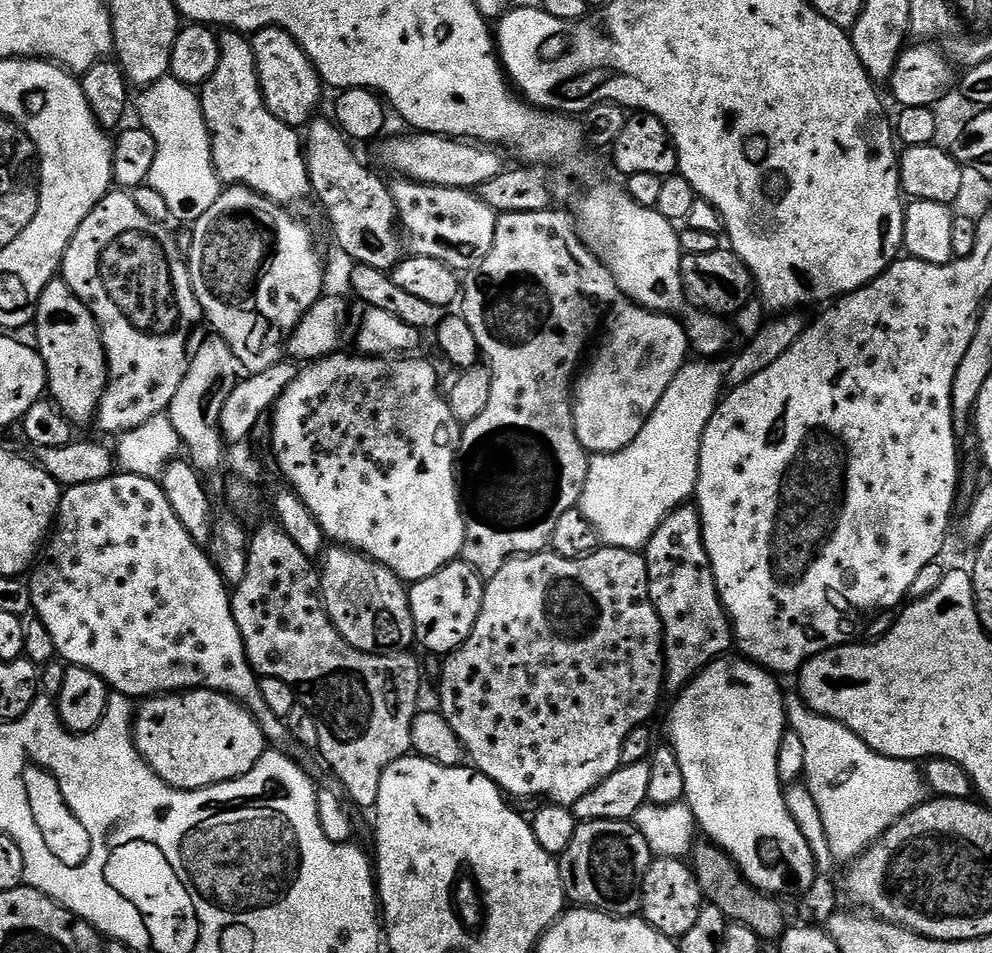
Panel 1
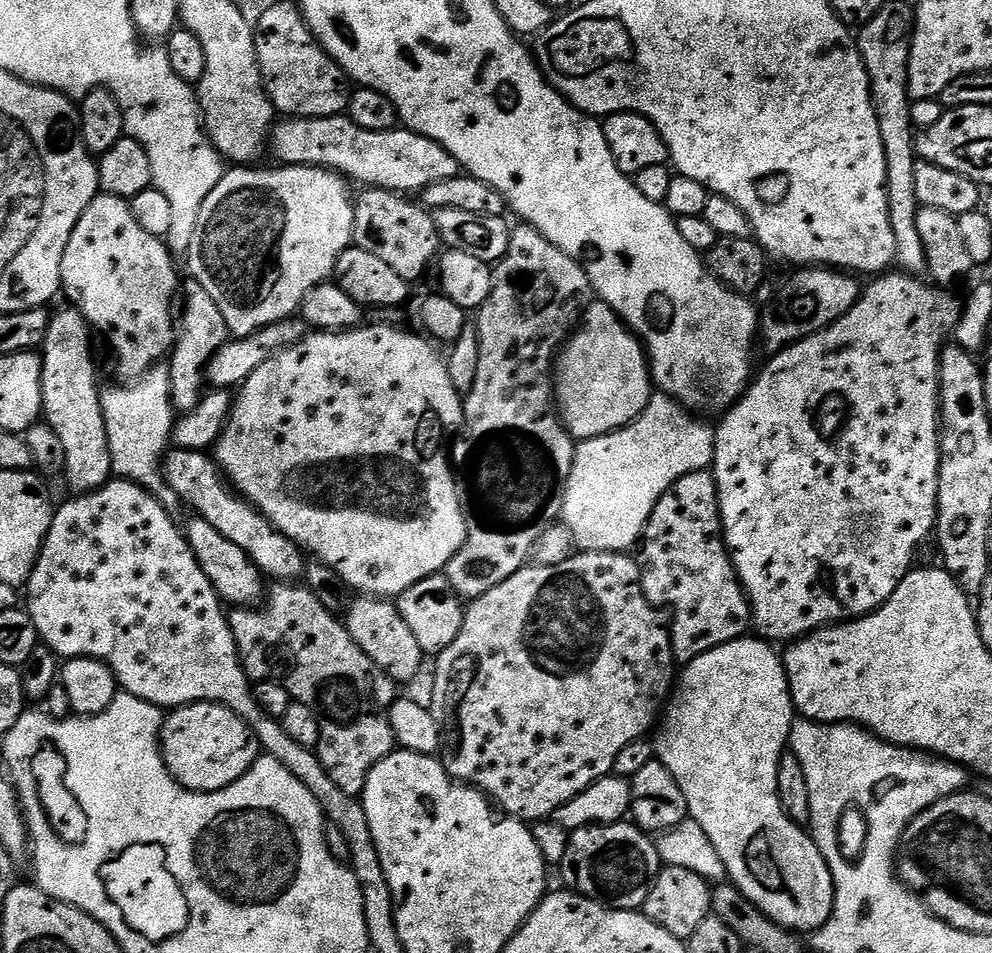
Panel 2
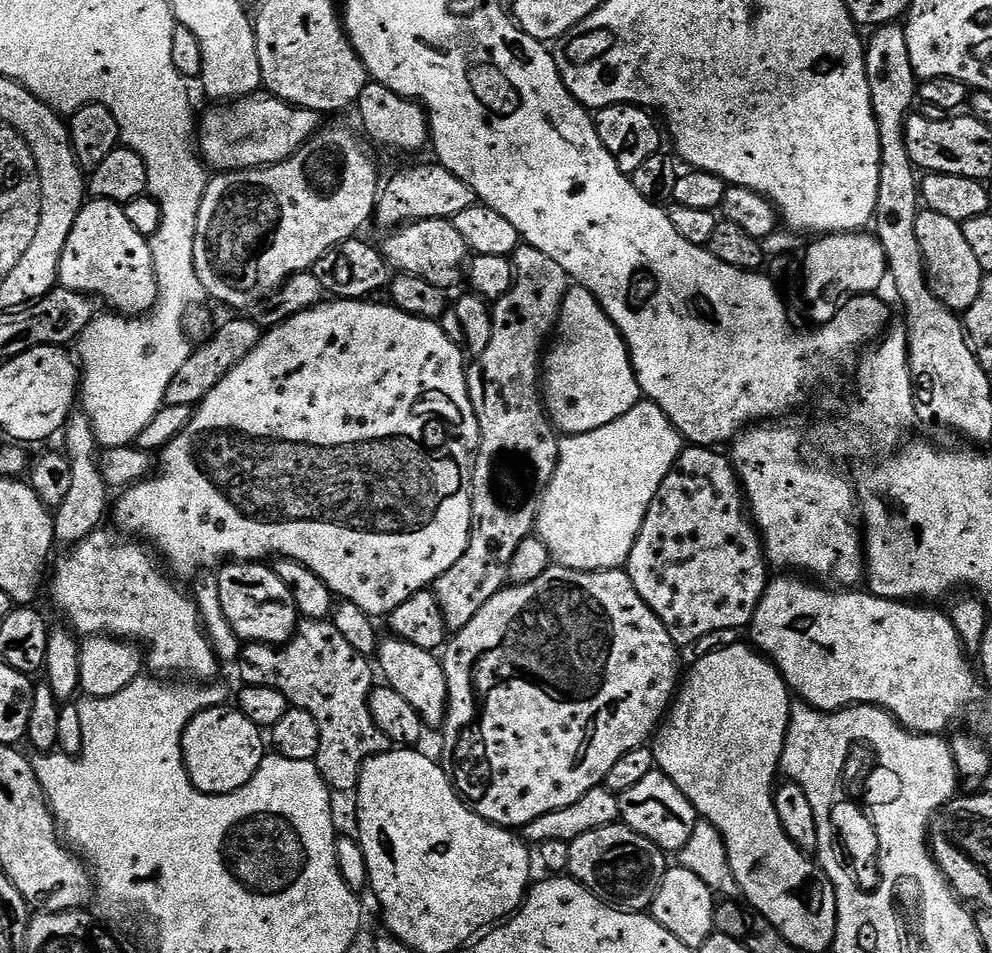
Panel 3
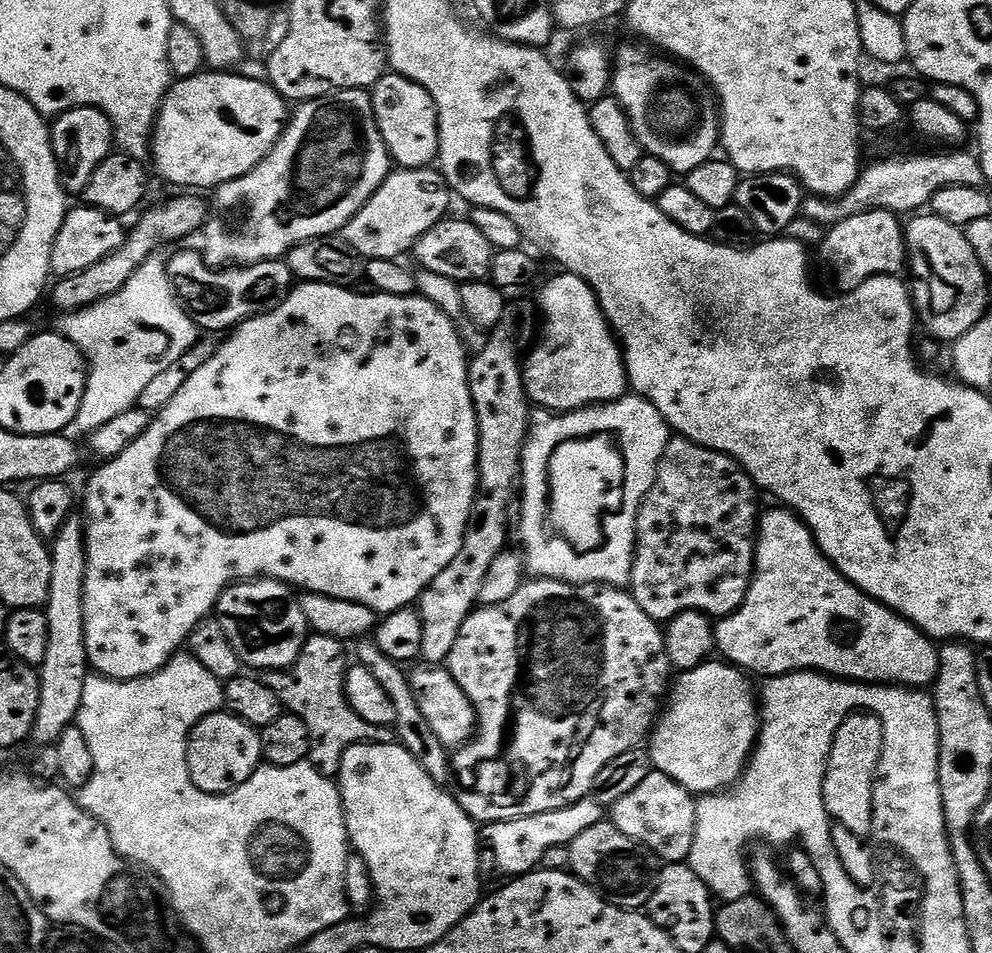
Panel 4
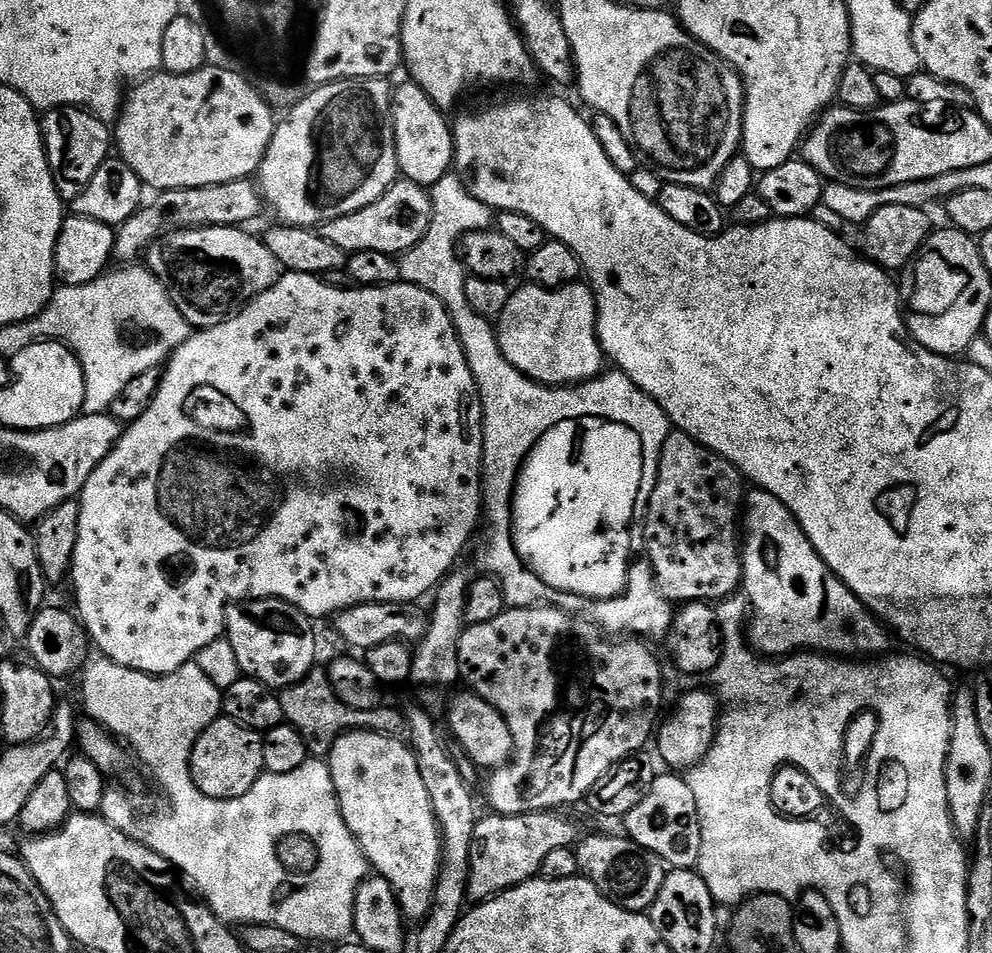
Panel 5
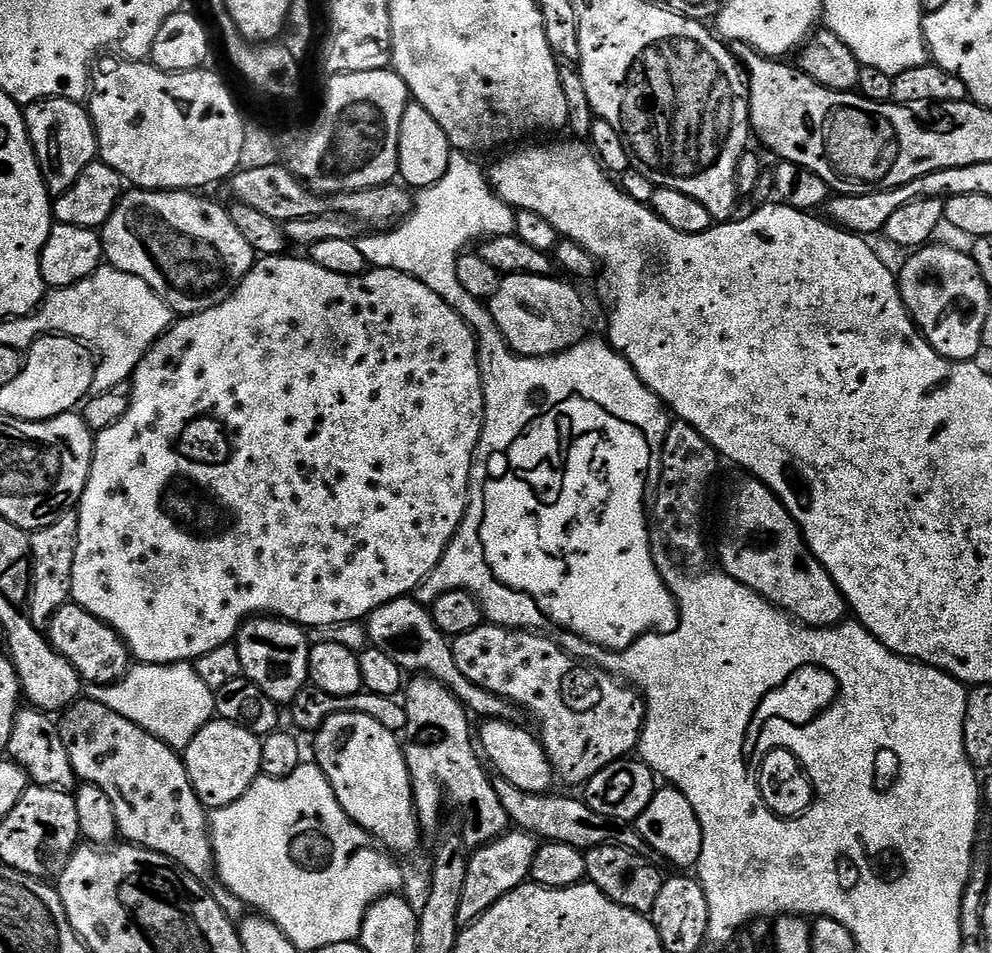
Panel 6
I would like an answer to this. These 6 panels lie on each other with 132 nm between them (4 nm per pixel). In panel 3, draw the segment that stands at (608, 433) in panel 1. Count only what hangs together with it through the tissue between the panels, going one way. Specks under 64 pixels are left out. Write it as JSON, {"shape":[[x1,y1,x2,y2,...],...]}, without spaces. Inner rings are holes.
{"shape":[[579,286,569,287,560,307,559,332,560,337,557,338,552,353,550,348,542,360,542,399,549,420,564,436,577,436,598,430,598,426,610,426,610,422,622,418,626,410,641,403,642,393,636,372,632,369,632,357,628,354,624,335,617,330,598,298,590,294,590,290]]}

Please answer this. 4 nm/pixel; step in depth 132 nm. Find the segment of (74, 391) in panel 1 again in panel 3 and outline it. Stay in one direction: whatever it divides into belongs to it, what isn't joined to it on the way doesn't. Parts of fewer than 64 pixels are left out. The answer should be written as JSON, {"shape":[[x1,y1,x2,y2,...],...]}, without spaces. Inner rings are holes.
{"shape":[[73,414,69,416,66,427,63,429,64,436,63,447,66,449,66,455,72,462,72,473,70,474,70,490,63,500,62,506,54,510,52,521,56,531,57,541,64,546,71,546,79,540,84,540,91,532,97,531,100,524,110,512,110,489,104,483,100,467,96,463,96,453,98,445,96,435,94,434,88,417,83,414]]}

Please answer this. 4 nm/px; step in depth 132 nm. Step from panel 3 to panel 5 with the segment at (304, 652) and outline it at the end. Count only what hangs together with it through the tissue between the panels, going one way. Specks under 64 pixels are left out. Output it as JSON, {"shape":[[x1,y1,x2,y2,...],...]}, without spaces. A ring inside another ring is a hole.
{"shape":[[313,667,296,684,279,693,282,702,282,714,291,728,298,730,306,742,309,753,316,758,328,755,328,749,333,742,346,732,383,732,385,734,400,734,405,731,404,712,401,709,371,708,370,710,354,710,354,706,346,706,328,687,328,673,323,667]]}

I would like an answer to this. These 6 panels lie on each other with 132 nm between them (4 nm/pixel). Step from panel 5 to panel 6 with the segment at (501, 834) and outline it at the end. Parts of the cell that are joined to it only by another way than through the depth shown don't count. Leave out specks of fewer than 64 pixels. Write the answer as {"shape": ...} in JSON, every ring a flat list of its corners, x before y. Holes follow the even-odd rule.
{"shape":[[510,830,499,839,475,849,467,864,465,885,458,906,458,920,462,926,472,924,506,893,512,892,520,884,525,883,532,872,534,855,539,848,537,837,529,832]]}

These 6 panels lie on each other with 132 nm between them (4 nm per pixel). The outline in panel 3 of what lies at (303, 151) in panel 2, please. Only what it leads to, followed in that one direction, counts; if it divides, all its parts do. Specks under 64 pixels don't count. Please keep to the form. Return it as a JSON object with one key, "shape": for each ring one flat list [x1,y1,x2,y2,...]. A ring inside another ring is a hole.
{"shape":[[253,94,212,106,198,124,198,152,217,173,266,168,290,159,318,131,321,113,296,108,271,94]]}

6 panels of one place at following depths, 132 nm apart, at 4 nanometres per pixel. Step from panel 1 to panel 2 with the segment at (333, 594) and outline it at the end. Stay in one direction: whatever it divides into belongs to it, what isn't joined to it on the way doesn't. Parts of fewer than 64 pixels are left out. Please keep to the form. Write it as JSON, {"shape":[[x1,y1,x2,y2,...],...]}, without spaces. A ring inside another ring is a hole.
{"shape":[[356,598,351,601,347,609,346,627,349,634,362,646,369,658,371,658,384,673,397,682,412,680,420,672,426,660,426,654,418,646,410,626,402,619,402,614,397,610,395,603,384,598]]}

